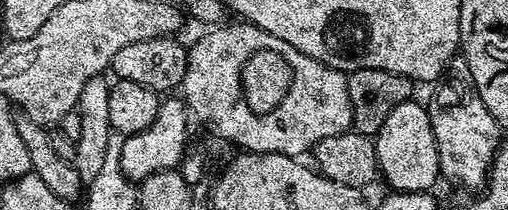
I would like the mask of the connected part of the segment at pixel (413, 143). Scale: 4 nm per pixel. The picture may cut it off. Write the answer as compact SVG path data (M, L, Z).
M422 101L397 104L393 112L389 112L385 124L381 124L373 141L382 181L387 181L392 191L427 192L432 189L431 185L435 181L440 181L437 140L433 136L431 117Z

